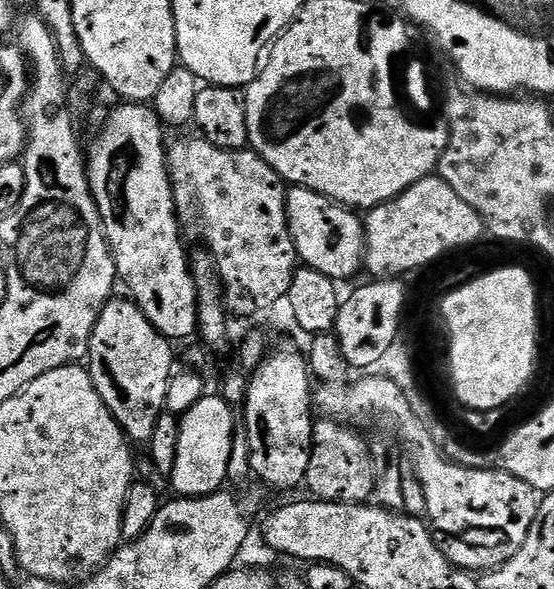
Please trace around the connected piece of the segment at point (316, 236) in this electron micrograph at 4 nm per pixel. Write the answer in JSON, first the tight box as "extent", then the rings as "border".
{"extent":[287,188,367,282],"border":[[[287,188],[287,221],[295,243],[296,257],[306,267],[321,270],[329,279],[344,282],[355,276],[365,264],[367,233],[362,219],[352,209],[335,203],[328,196],[308,188]]]}

